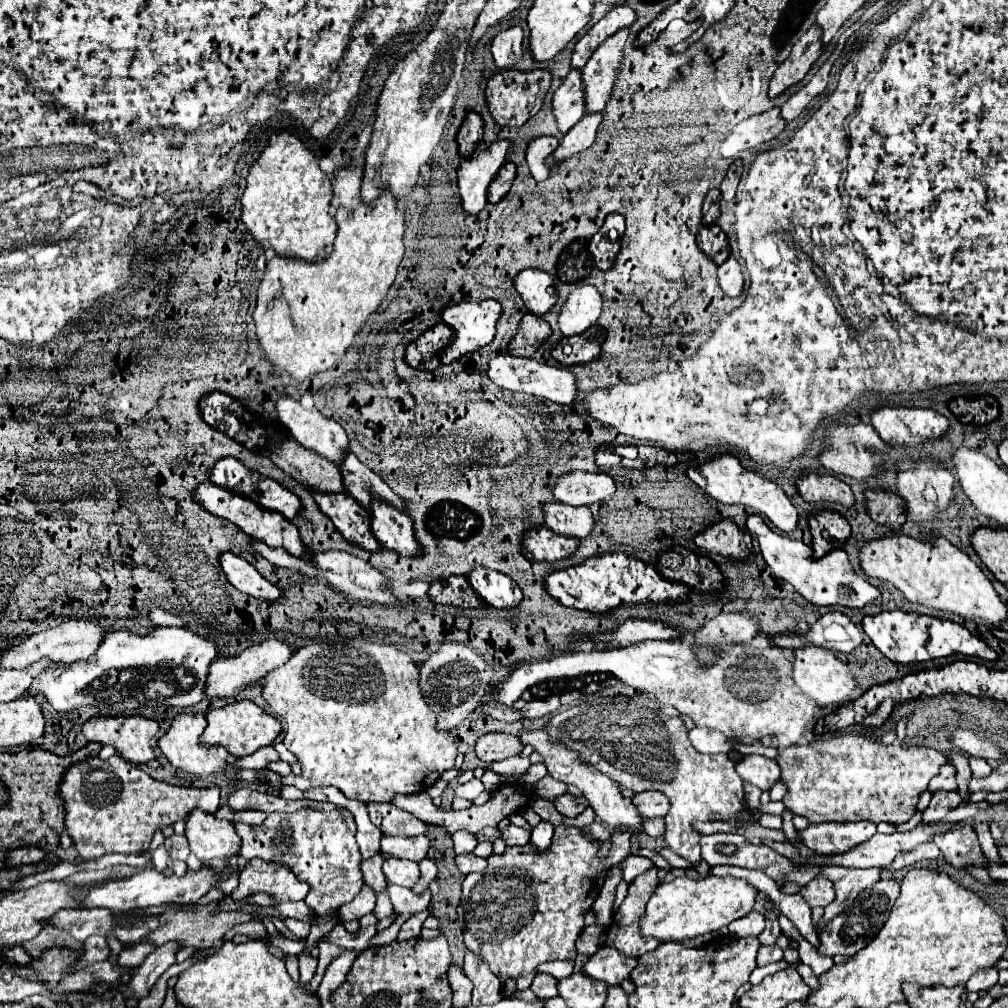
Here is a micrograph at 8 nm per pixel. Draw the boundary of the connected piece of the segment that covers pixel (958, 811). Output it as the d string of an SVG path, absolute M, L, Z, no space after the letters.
M980 801L980 803L964 803L962 802L958 807L956 807L956 809L953 809L946 817L946 819L944 819L944 821L939 822L939 823L944 823L944 822L957 822L957 821L961 821L964 819L967 819L968 817L972 817L976 811L978 809L986 809L986 807L988 807L988 803L986 803L986 801Z

